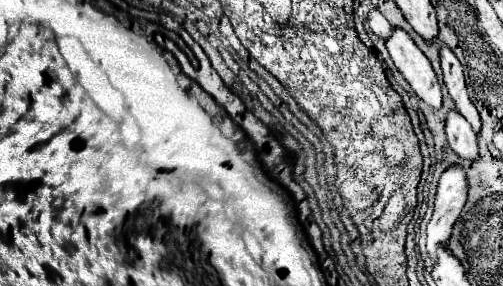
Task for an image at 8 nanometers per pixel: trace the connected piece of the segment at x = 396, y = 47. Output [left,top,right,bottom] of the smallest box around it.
[386,27,442,109]

